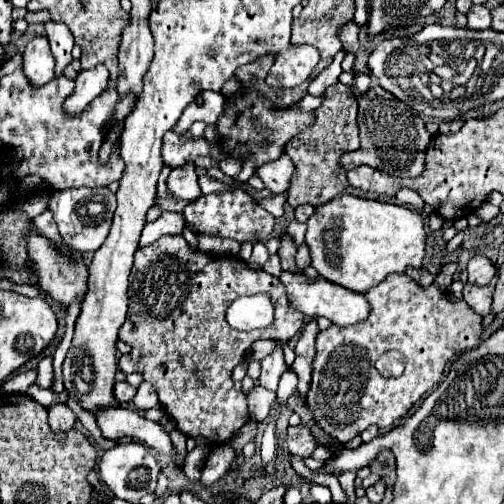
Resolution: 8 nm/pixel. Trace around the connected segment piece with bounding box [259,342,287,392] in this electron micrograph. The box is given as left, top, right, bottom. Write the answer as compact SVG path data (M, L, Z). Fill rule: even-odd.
M279 342L275 346L275 350L263 358L263 370L261 370L261 378L259 378L259 384L271 392L277 390L277 382L281 378L281 374L287 370L285 366L285 360L283 360L283 344Z

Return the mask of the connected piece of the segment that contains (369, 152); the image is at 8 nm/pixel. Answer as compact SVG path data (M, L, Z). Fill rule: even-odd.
M373 86L367 94L359 96L359 130L361 130L361 148L357 152L349 152L341 156L341 166L345 170L367 164L381 172L399 178L415 178L425 168L425 150L431 140L425 130L423 120L401 100L397 100L391 92L381 86Z

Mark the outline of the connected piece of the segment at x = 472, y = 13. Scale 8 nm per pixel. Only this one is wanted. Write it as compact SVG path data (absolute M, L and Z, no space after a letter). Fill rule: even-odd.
M473 6L467 12L467 18L469 18L467 28L471 28L471 30L485 30L491 26L491 12L485 6Z

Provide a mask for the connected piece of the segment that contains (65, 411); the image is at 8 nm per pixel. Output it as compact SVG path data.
M53 404L49 408L49 426L53 432L69 432L73 430L75 414L65 404Z

